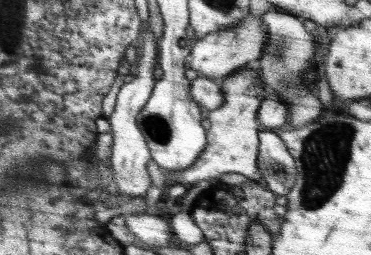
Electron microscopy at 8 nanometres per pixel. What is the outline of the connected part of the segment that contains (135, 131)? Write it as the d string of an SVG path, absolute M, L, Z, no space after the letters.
M152 29L144 32L143 38L139 39L140 48L138 49L137 65L138 73L133 76L133 80L121 86L116 98L116 105L109 124L113 136L112 155L110 162L112 166L112 178L114 179L111 189L117 196L133 195L146 196L151 187L150 175L147 165L151 159L150 149L143 134L136 123L136 116L140 114L142 107L148 102L148 98L154 90L154 86L159 77L158 72L158 42L152 33Z

